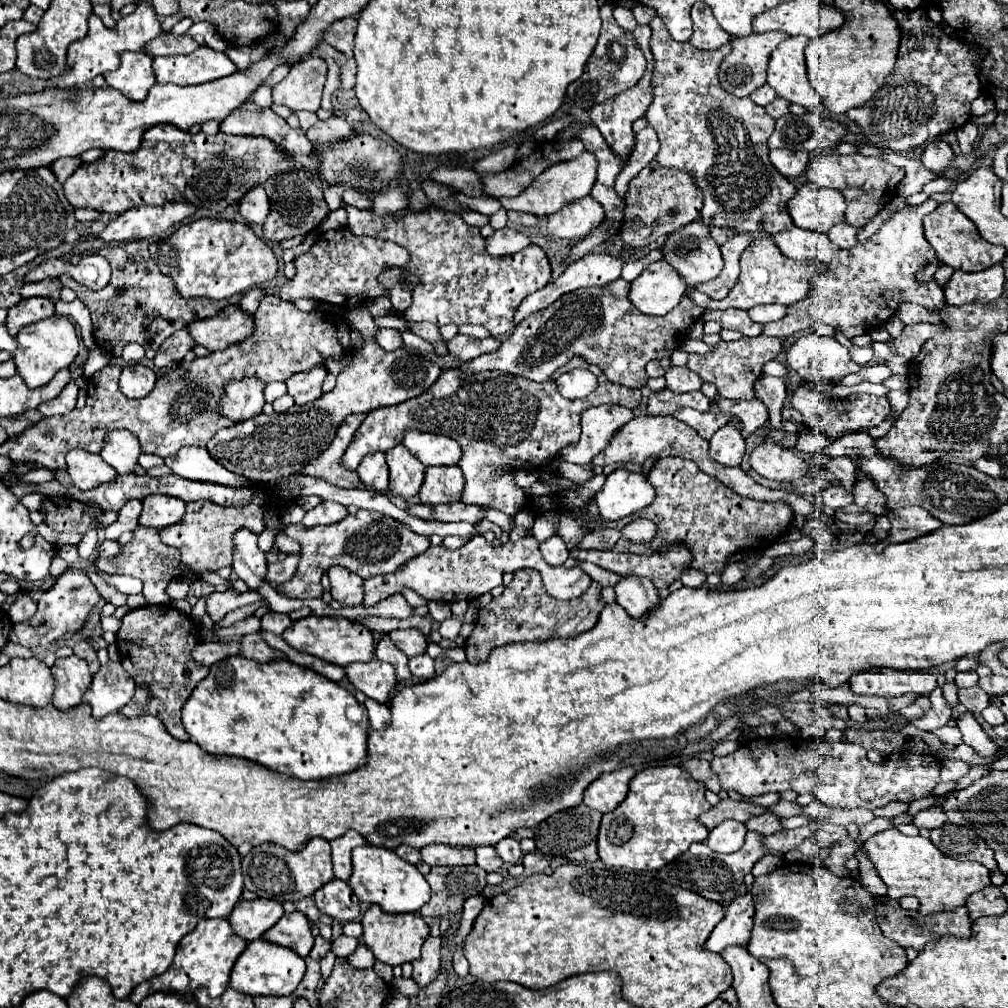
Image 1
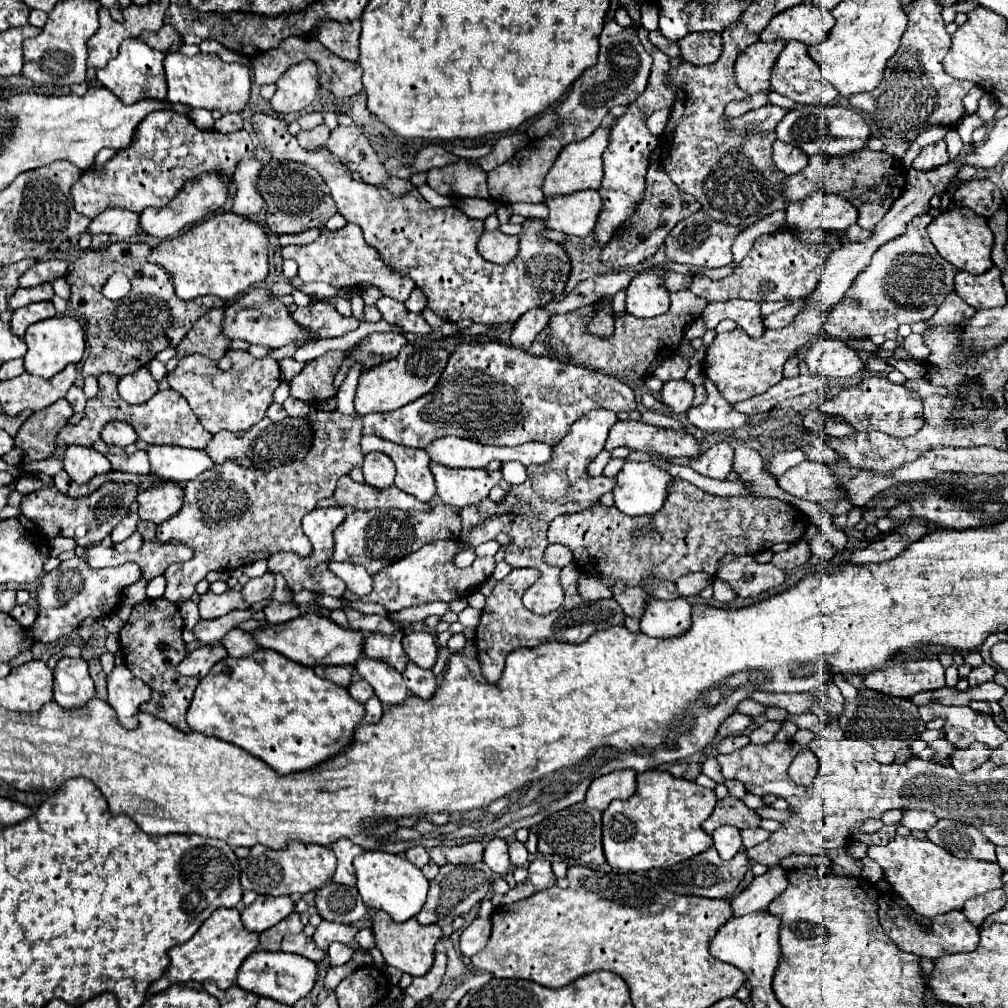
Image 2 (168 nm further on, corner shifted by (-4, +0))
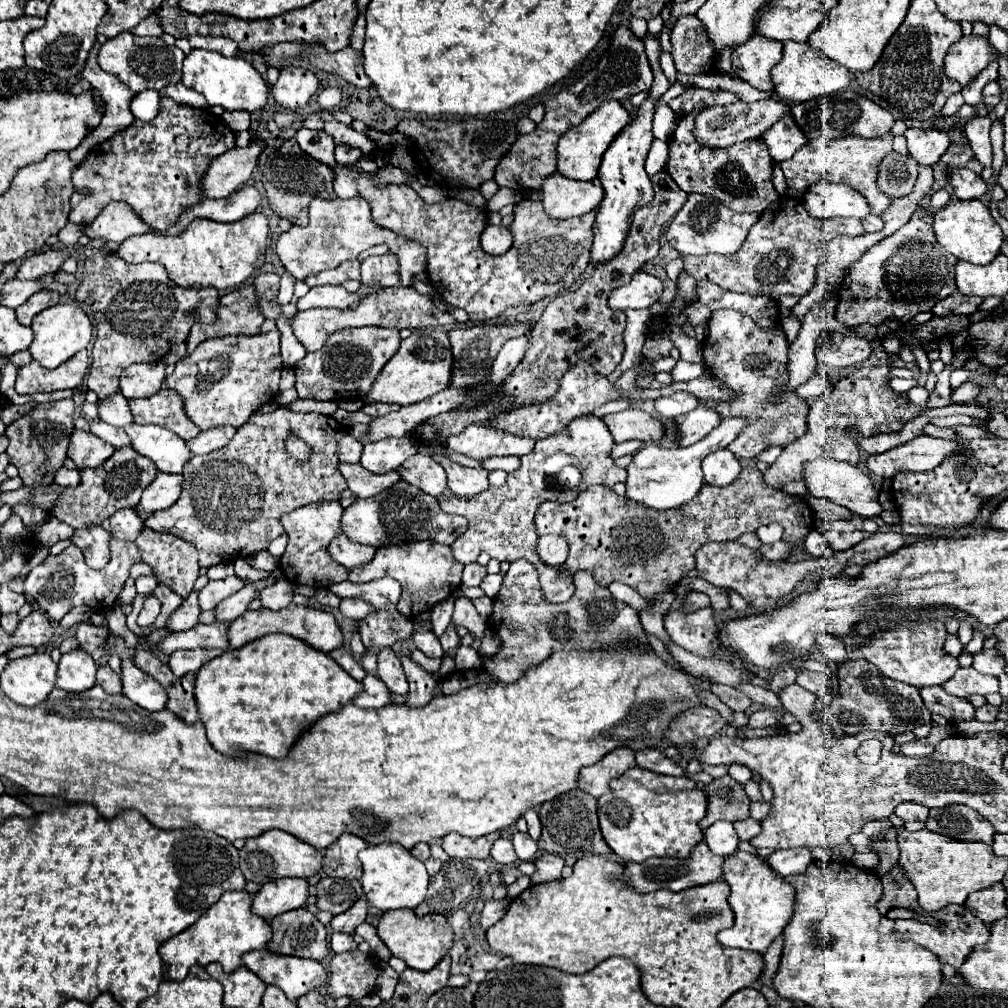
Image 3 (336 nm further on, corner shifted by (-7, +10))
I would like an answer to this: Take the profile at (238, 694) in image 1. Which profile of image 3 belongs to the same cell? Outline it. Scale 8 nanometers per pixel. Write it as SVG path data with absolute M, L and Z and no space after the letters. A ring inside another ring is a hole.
M268 634L238 650L226 650L204 664L196 674L196 704L200 720L206 726L210 744L224 756L244 756L254 752L270 758L284 758L288 748L312 722L344 708L360 694L360 690L362 682L356 682L326 652L320 652L288 634Z

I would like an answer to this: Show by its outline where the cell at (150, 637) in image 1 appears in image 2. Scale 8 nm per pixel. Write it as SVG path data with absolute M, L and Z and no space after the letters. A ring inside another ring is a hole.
M147 598L141 604L133 606L131 618L119 632L119 642L121 642L125 666L137 678L147 682L147 686L153 690L151 700L145 702L145 706L141 706L141 710L149 712L157 718L163 718L165 722L169 722L173 728L177 728L181 732L191 732L191 728L185 722L185 714L191 704L193 692L199 684L199 678L177 674L177 666L189 654L181 634L183 634L183 618L181 618L179 608L163 598L157 598L157 600Z

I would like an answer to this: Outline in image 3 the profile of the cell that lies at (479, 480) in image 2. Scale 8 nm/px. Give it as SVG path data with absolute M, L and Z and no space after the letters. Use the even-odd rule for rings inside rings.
M444 458L440 464L448 476L448 488L456 496L472 498L490 486L488 472L484 468L466 468L466 466L450 462L448 458Z

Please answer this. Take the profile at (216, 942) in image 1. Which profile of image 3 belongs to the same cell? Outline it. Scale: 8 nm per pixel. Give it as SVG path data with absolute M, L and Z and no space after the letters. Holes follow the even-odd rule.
M246 890L226 892L210 910L206 910L204 916L200 916L196 924L176 934L174 938L166 940L160 946L160 956L168 966L166 978L184 980L190 966L194 964L206 966L210 962L220 962L226 972L232 972L242 966L244 952L266 948L268 940L272 938L272 928L264 918L252 914L250 904L252 904L252 896Z

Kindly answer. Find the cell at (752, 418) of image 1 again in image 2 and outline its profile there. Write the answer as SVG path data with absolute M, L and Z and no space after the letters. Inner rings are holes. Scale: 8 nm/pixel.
M707 380L705 382L707 390L707 400L689 410L689 422L703 430L705 434L723 434L723 432L733 432L737 428L743 428L749 420L747 414L737 412L725 398L719 394L719 390Z

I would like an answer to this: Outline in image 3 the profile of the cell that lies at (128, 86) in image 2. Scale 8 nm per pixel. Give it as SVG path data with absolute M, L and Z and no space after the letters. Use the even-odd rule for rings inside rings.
M124 32L120 36L114 36L106 40L100 48L98 54L98 64L104 72L110 72L118 76L122 84L126 84L134 94L142 90L162 90L168 84L178 84L182 76L182 62L184 62L184 52L176 46L164 44L164 40L152 36L152 38L140 38L136 44L136 36L132 32Z

